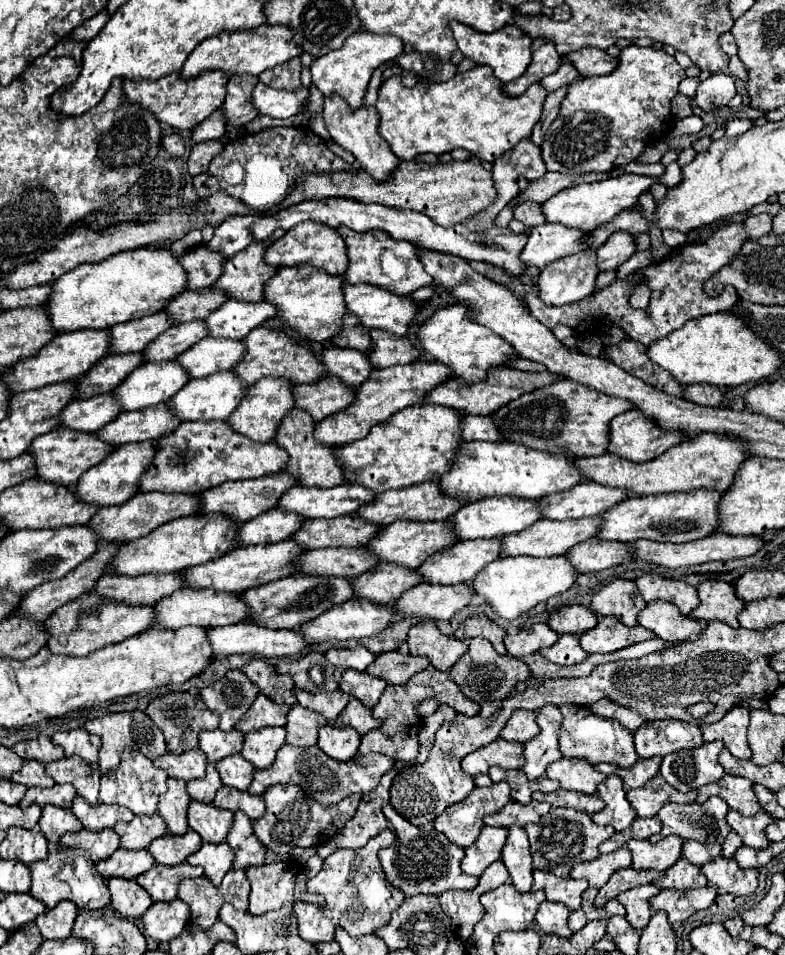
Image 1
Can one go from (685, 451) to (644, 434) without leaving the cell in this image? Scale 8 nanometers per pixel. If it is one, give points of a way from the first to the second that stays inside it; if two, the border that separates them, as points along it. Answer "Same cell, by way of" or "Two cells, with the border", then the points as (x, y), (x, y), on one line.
Two cells, with the border (607, 453), (619, 456), (621, 459), (629, 460), (630, 462), (649, 462), (667, 452), (672, 446), (683, 442), (686, 438)

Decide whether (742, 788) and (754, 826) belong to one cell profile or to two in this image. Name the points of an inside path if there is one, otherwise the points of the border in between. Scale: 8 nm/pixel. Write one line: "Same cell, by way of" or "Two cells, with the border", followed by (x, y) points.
Two cells, with the border (729, 809), (741, 812), (744, 816), (747, 817), (755, 816), (761, 809)

